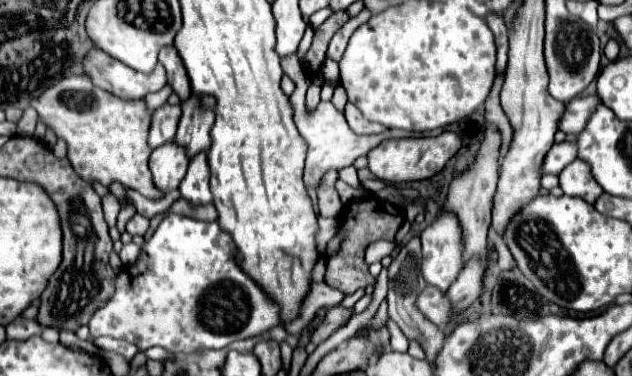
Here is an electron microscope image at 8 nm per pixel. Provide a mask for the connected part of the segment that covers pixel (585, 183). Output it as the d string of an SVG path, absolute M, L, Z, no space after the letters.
M576 159L568 167L564 167L564 171L560 173L560 187L566 195L580 197L588 203L594 203L604 193L602 187L594 181L590 165L582 159Z

